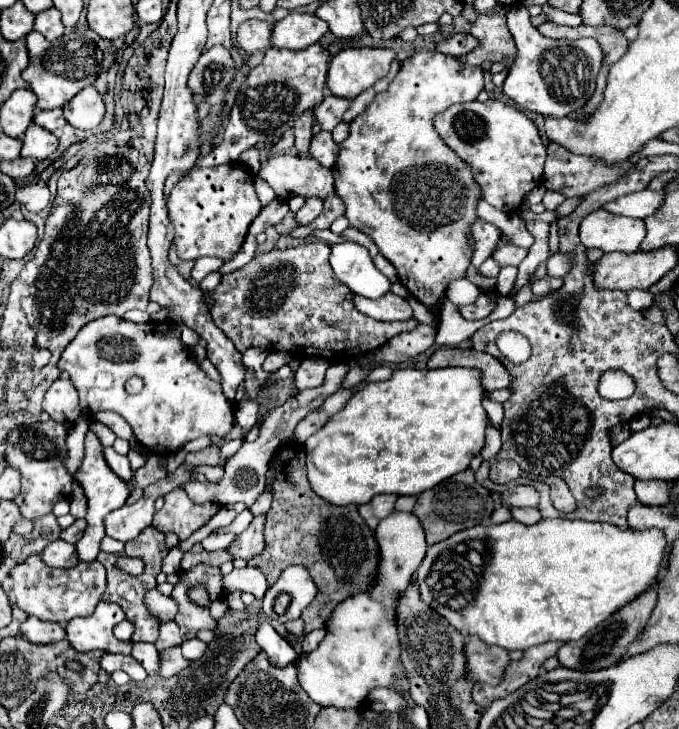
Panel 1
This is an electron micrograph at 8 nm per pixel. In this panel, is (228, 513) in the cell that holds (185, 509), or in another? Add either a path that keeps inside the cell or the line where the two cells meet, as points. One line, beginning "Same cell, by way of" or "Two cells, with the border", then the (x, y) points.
Two cells, with the border (179, 541), (187, 540), (196, 530), (199, 530), (200, 528), (202, 528), (202, 526), (205, 526), (210, 521), (210, 519), (220, 510), (221, 506)

